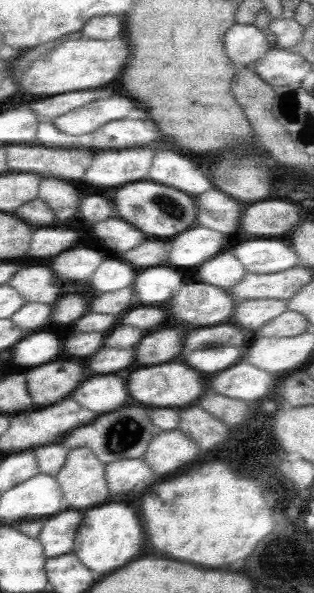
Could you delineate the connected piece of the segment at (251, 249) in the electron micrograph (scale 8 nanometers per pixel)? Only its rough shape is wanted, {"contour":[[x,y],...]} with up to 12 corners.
{"contour":[[247,240],[233,252],[249,274],[298,264],[281,240]]}

